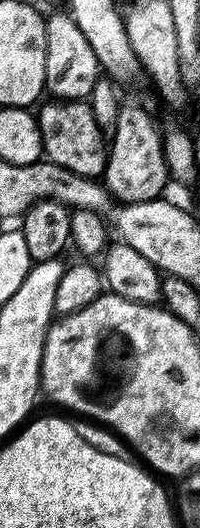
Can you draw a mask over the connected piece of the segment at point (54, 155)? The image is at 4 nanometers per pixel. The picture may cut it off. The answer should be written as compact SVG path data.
M49 100L41 103L42 111L37 111L38 127L42 137L42 153L60 168L68 168L85 178L98 178L106 168L108 151L107 139L103 138L96 124L89 101Z

